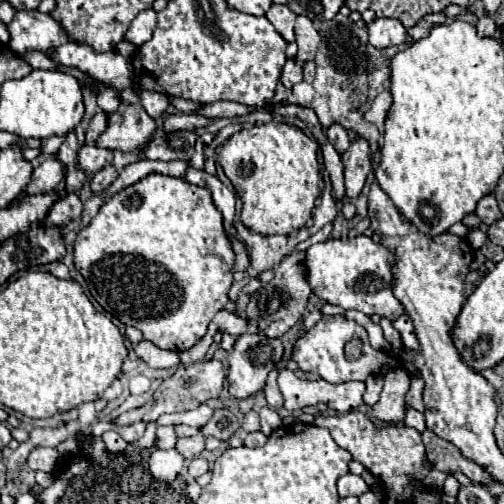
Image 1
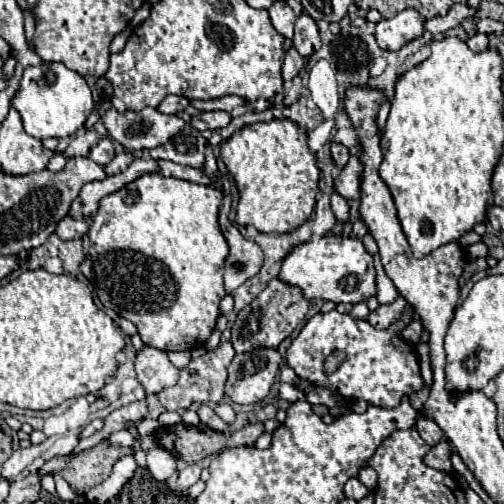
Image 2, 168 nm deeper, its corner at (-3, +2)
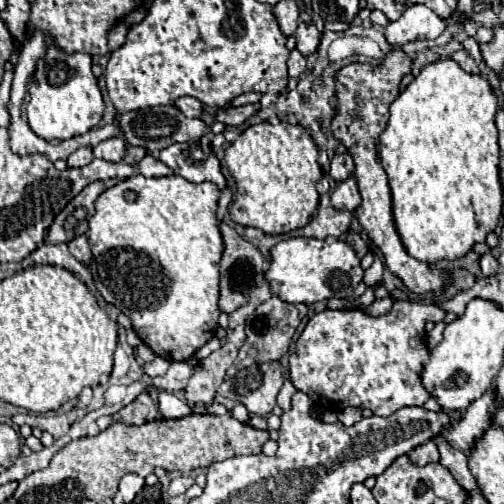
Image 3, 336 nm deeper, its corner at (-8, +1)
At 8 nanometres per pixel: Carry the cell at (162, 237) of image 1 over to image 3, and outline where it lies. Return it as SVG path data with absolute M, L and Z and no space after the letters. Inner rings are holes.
M134 175L128 177L120 183L116 183L114 187L106 189L94 203L96 213L90 219L90 229L88 229L88 241L90 241L90 249L92 249L92 273L94 273L94 283L98 293L106 299L106 303L116 305L126 317L130 317L134 331L138 333L138 337L158 355L164 357L168 361L186 361L190 359L208 339L214 337L216 329L218 329L218 263L220 263L220 251L224 251L224 243L220 239L220 231L218 231L218 221L216 221L216 207L218 207L218 197L220 197L220 189L210 183L190 183L180 175L168 175L168 177L150 177L146 179L144 175Z

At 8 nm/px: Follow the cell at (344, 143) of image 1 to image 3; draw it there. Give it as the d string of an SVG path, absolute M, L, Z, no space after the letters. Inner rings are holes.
M342 153L342 155L334 155L332 159L332 169L330 169L330 175L336 183L340 181L346 181L350 175L354 173L354 161L348 153Z

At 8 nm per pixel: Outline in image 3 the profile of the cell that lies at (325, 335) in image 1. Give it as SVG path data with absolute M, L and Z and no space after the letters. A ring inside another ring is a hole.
M396 301L394 307L392 307L386 315L378 315L378 317L372 317L372 315L360 311L360 309L340 309L340 311L330 311L330 309L326 309L326 311L320 311L320 313L316 313L316 315L306 323L304 331L300 333L300 337L298 337L296 343L294 343L294 351L292 351L292 355L290 355L290 379L292 379L292 383L294 383L294 387L296 387L298 391L306 393L306 395L314 401L316 407L320 405L322 409L334 411L334 413L336 413L336 411L342 411L342 409L346 409L346 407L360 407L360 409L370 409L374 415L388 417L388 415L392 415L394 411L398 411L400 407L424 405L424 403L430 399L428 391L424 391L424 387L420 387L420 367L428 361L428 355L430 355L430 351L428 351L428 347L426 347L426 329L424 329L424 325L426 325L428 321L442 321L444 317L446 317L446 311L444 311L442 307L438 307L438 305L424 305L424 303L410 303L410 301Z

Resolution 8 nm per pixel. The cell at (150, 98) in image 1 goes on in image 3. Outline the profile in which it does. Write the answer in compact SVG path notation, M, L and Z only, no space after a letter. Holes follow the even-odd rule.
M180 97L176 101L176 107L180 107L180 111L184 111L184 115L188 115L188 117L200 117L202 115L202 103L194 97Z

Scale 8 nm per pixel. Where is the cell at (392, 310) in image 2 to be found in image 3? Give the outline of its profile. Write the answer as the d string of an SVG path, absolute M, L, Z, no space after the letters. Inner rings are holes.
M386 297L386 299L380 299L380 301L374 301L366 311L370 313L370 315L384 315L384 313L388 313L390 309L392 309L392 299L390 297Z

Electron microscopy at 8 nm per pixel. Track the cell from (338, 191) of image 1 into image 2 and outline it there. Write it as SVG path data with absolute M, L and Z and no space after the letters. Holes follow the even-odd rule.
M335 190L331 192L331 208L333 208L333 214L335 214L337 220L341 220L341 222L347 222L349 220L349 204Z

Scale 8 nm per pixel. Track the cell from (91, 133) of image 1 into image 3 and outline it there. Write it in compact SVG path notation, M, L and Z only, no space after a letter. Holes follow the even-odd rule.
M82 147L80 151L74 151L70 157L68 157L68 167L84 167L84 165L88 165L90 161L94 159L94 155L92 155L92 149L90 147Z

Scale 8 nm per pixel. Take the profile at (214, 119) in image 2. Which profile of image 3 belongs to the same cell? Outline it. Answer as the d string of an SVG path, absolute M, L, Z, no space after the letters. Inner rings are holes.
M260 103L254 105L242 105L242 107L222 107L216 113L216 121L222 121L226 125L242 125L250 117L254 117L260 111Z

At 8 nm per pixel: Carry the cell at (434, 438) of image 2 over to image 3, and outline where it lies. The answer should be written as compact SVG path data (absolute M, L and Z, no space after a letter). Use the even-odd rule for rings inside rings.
M442 435L436 439L436 445L438 445L438 451L440 451L440 465L444 465L444 467L450 471L450 475L452 475L466 491L476 489L478 485L476 485L474 475L470 473L468 455L462 453L462 451L458 451L458 449L454 449L454 447L450 447L450 445L444 441Z

